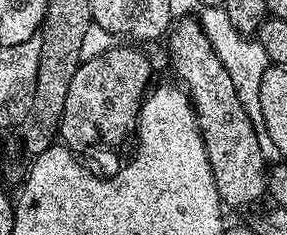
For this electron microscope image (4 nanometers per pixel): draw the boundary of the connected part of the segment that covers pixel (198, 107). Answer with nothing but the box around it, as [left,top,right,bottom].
[166,18,268,209]

